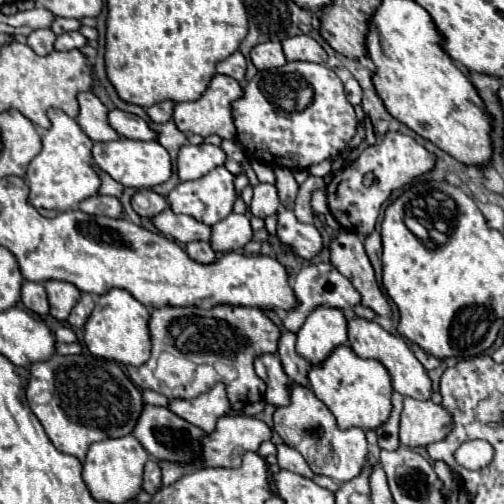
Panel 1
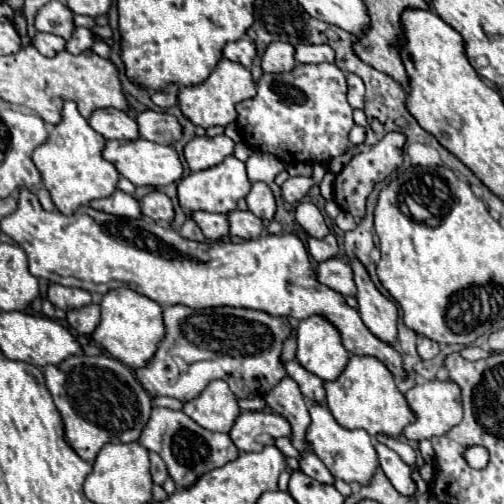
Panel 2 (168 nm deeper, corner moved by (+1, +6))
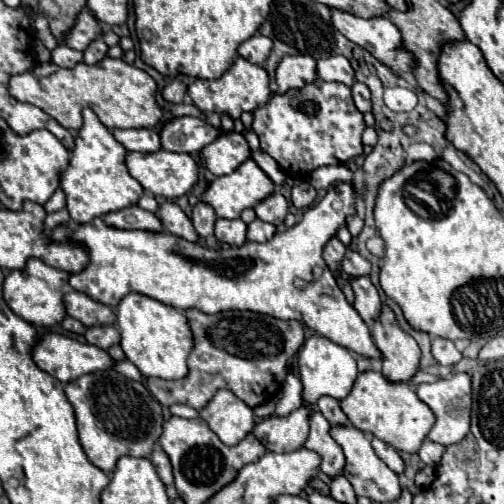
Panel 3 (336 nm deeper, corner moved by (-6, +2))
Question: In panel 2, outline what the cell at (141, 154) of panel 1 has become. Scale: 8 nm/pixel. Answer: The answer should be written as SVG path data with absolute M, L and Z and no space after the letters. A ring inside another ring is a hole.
M139 138L139 140L107 140L103 156L105 156L105 160L113 162L115 168L119 170L119 174L125 176L127 180L131 180L135 186L159 188L159 186L173 184L173 182L181 180L181 176L183 176L183 166L181 166L181 160L179 160L175 148L155 144L155 142L149 142L145 138Z

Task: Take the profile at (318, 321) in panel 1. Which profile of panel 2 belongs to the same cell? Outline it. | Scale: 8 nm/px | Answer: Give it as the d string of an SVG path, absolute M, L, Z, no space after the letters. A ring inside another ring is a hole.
M311 316L299 324L299 328L297 328L297 362L305 370L309 370L311 374L315 374L321 380L331 382L345 370L347 360L349 360L349 352L343 348L339 332L325 318Z

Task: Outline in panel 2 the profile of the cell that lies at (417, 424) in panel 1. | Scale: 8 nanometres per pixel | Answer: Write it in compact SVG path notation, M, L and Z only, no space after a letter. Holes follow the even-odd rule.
M429 380L423 384L415 384L407 394L405 394L411 410L415 412L417 420L409 424L403 430L403 436L409 440L423 440L423 438L433 438L449 432L453 426L457 426L463 420L463 408L461 408L461 390L453 380Z

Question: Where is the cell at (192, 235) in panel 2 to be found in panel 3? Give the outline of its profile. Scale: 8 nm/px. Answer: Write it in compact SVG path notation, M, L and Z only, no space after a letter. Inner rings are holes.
M196 204L192 208L192 226L202 240L214 234L214 222L216 222L216 216L208 204Z

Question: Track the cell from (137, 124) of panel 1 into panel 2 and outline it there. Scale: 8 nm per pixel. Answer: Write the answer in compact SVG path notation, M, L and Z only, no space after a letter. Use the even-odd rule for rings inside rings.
M145 110L145 112L137 114L135 120L139 124L139 134L145 140L151 140L157 144L173 144L183 136L181 124L171 114Z

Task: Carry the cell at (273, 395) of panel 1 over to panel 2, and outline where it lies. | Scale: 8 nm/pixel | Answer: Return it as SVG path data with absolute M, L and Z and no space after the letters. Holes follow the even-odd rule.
M285 376L271 392L267 392L265 400L271 410L275 410L277 414L285 416L291 422L293 446L301 452L311 452L311 446L305 440L305 432L309 428L309 406L305 402L305 398L301 396L297 382L291 380L289 376Z

